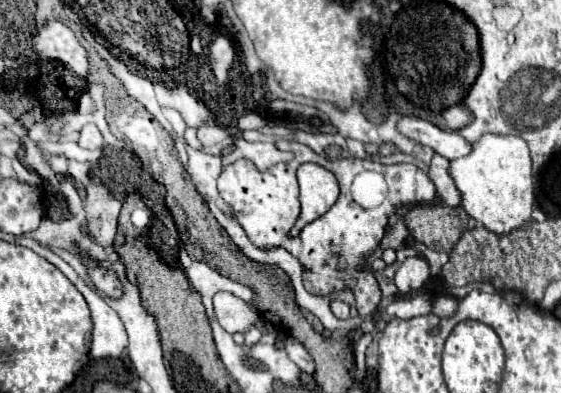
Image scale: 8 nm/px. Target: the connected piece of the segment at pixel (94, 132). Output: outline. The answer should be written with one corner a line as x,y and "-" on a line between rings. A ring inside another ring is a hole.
85,124
83,130
81,130
81,138
79,138
79,146
81,148
103,148
103,138
101,138
101,132
97,130
95,124

